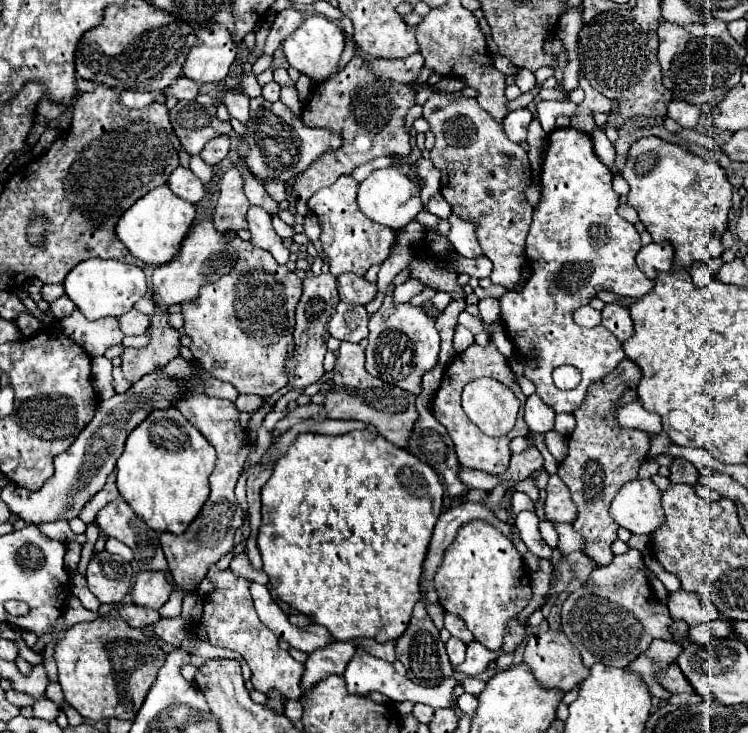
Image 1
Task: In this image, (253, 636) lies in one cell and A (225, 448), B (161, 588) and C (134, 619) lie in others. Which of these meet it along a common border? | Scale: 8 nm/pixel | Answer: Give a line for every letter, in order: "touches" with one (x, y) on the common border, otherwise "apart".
A: touches (209, 569)
B: apart
C: apart

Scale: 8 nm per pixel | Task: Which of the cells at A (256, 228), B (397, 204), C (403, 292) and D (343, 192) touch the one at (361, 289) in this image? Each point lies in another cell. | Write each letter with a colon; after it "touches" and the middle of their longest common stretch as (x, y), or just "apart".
A: apart
B: apart
C: apart
D: touches (351, 272)

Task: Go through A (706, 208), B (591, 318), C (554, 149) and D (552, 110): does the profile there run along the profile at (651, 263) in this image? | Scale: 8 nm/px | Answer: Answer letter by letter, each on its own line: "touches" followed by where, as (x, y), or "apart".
A: touches (671, 246)
B: apart
C: touches (640, 268)
D: apart

